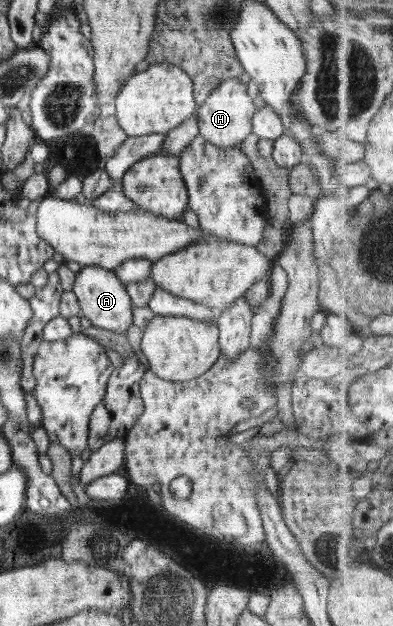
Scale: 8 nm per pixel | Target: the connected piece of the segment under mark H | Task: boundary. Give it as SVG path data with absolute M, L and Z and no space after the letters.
M238 77L224 79L218 84L196 109L199 135L222 149L232 149L238 146L251 133L252 118L256 111L256 105L246 90L246 83L243 83Z

